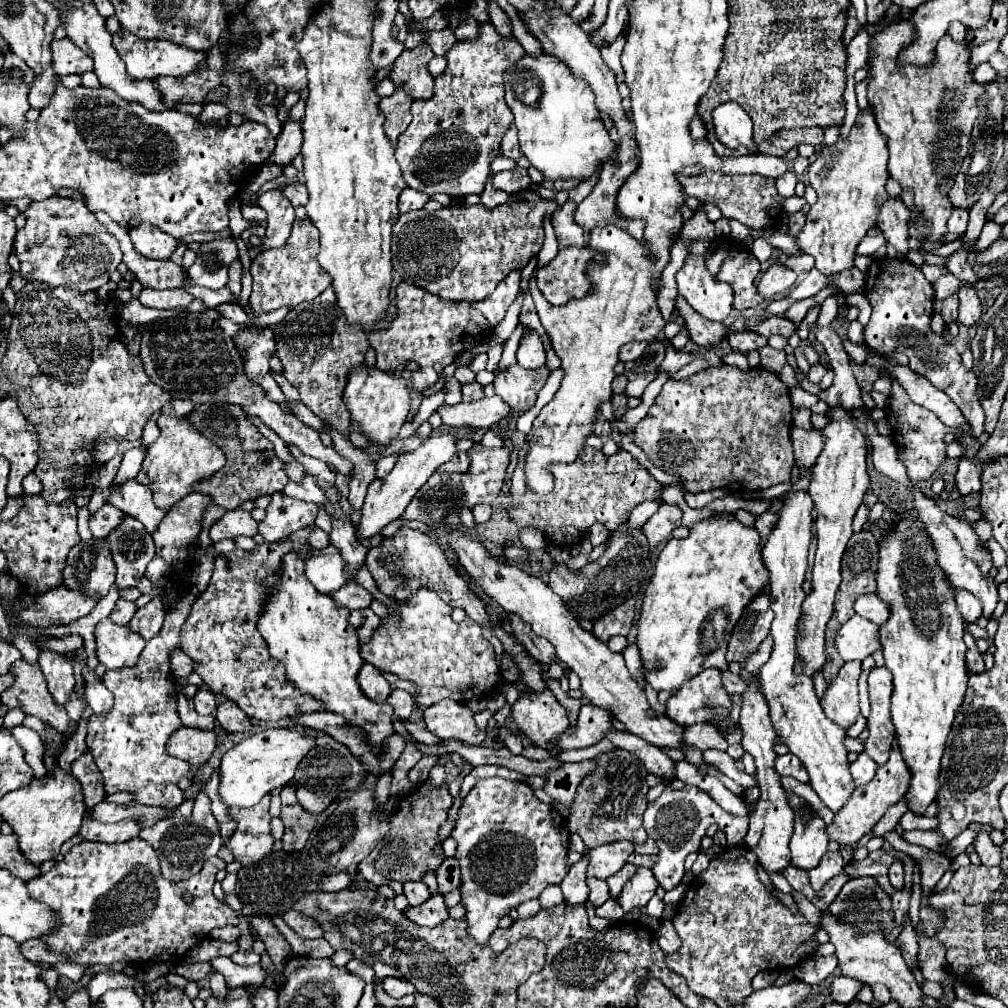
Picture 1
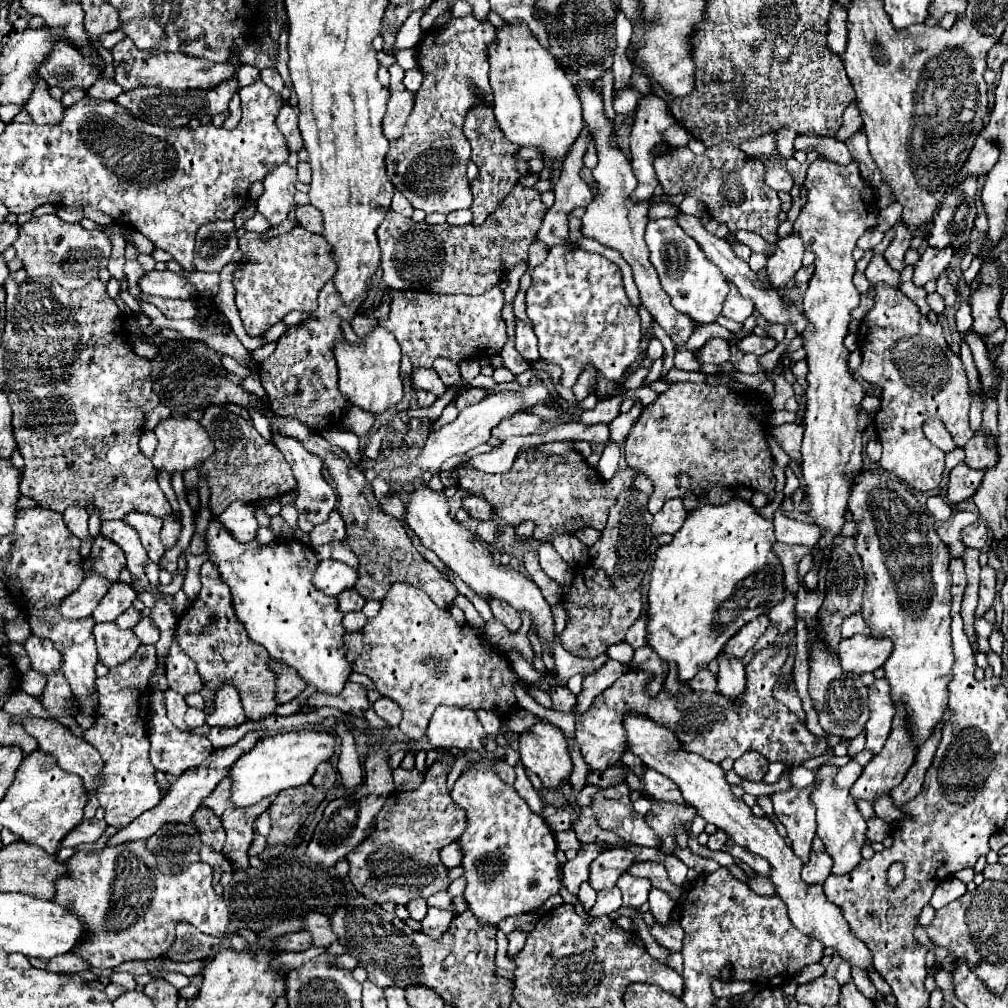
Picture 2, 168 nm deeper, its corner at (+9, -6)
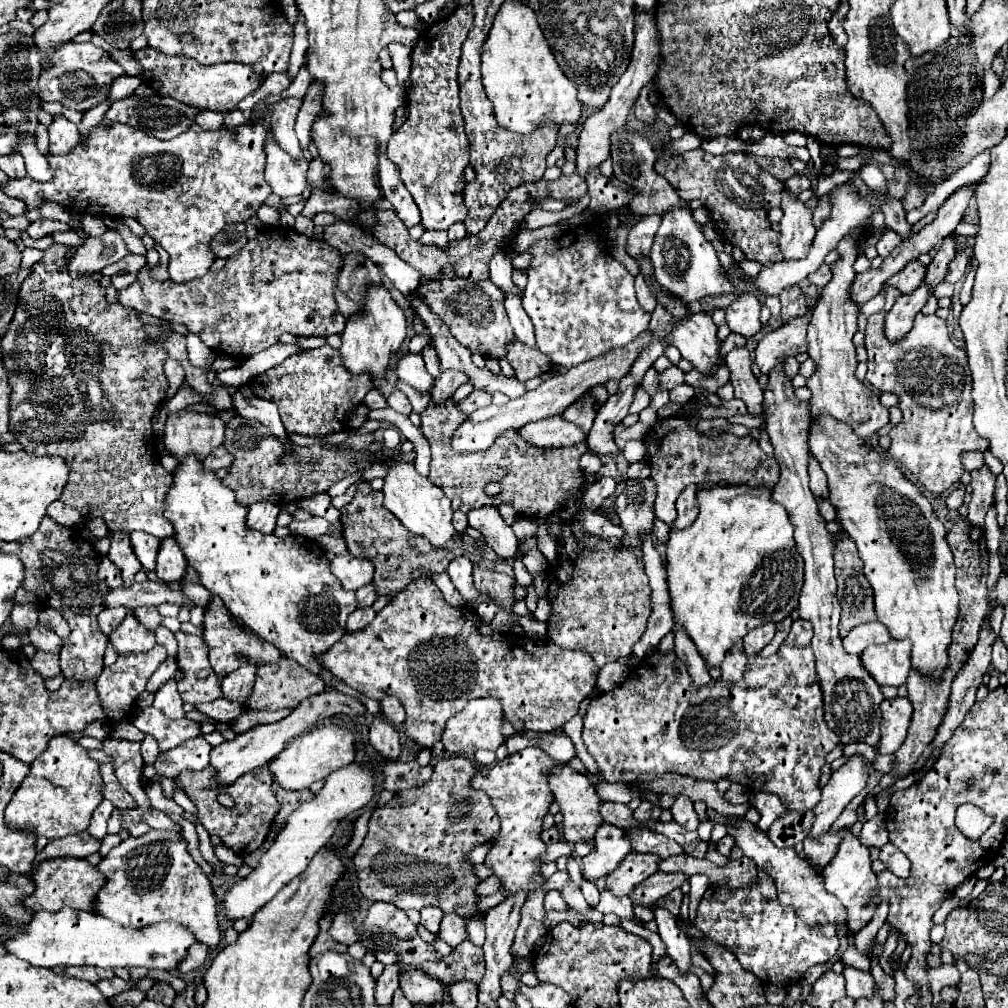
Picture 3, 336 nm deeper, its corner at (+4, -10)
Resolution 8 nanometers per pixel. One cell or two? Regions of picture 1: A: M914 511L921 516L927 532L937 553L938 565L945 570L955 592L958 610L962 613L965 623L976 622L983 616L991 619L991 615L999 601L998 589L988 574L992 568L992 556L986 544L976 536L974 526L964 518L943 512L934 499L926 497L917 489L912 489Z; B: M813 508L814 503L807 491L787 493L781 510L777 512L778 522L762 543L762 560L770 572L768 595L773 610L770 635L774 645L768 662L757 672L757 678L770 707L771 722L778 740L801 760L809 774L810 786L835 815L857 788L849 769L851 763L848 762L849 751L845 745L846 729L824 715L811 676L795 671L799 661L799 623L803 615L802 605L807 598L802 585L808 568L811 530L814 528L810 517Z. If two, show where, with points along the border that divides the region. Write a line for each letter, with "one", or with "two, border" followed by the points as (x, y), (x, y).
A: two, border (954, 588), (958, 586), (971, 592), (981, 602), (983, 615)
B: one

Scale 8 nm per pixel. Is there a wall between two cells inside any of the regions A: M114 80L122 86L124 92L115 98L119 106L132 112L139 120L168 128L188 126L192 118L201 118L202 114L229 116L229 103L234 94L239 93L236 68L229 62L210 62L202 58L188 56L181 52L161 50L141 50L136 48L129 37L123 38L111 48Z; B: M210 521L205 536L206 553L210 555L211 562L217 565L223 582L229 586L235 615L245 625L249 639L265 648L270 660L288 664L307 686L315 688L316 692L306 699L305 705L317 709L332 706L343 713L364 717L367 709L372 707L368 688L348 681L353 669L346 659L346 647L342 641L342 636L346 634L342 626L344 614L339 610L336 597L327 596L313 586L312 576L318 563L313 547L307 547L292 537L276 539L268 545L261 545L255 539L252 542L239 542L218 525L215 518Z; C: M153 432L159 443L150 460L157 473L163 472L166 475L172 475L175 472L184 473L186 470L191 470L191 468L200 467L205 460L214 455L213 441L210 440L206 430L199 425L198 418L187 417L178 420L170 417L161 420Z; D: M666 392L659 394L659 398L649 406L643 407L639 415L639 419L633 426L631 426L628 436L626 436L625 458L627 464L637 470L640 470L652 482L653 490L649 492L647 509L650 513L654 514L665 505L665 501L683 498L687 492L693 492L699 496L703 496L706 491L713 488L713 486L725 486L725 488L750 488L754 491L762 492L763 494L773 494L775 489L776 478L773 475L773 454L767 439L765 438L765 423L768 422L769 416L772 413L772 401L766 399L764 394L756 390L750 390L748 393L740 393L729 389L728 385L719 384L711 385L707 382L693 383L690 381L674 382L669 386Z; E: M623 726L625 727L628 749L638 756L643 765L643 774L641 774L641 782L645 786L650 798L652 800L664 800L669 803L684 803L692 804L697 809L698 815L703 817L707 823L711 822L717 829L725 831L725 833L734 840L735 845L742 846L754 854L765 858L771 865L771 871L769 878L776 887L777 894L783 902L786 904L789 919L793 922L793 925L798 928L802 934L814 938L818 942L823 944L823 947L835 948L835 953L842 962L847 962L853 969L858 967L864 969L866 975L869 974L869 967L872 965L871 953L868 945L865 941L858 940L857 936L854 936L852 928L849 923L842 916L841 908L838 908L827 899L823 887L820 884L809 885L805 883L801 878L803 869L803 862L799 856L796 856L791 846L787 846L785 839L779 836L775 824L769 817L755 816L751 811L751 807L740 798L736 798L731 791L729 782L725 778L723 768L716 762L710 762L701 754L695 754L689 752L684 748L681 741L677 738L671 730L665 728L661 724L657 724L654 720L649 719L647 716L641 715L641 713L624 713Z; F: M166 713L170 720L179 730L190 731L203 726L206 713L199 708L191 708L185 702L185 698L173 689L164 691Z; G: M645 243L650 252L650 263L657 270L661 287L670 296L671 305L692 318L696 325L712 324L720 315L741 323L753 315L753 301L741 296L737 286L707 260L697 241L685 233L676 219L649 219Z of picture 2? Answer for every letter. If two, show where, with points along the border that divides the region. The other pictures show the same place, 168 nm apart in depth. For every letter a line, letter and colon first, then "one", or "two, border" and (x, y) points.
A: two, border (234, 73), (230, 78), (207, 89), (174, 90), (171, 87), (138, 85), (124, 91)
B: two, border (347, 680), (341, 690), (335, 694), (323, 691), (316, 692)
C: one
D: one
E: two, border (644, 765), (666, 775), (676, 785), (684, 800)
F: two, border (187, 706), (183, 718), (185, 724), (191, 729)
G: two, border (728, 281), (729, 289), (721, 307), (721, 314)

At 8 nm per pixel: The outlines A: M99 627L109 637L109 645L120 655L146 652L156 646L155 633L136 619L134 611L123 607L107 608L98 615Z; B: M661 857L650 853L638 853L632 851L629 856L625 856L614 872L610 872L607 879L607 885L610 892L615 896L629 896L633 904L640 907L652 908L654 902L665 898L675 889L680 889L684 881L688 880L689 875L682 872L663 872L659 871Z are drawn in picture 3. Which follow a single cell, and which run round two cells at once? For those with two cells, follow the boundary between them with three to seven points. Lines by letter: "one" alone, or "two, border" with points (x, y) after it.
A: two, border (129, 610), (110, 633), (109, 637)
B: two, border (658, 871), (638, 884), (630, 894)

